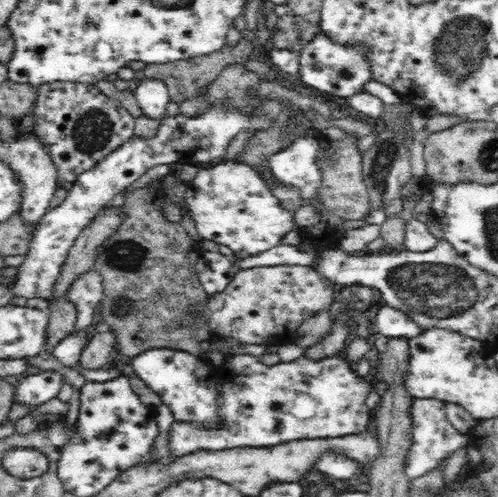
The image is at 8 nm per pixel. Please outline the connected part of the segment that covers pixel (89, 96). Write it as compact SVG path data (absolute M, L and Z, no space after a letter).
M52 82L42 85L40 89L37 118L34 134L51 146L52 155L61 171L61 179L76 183L76 180L90 170L96 169L106 157L114 154L129 141L134 140L135 119L122 107L122 104L114 98L109 98L102 93L96 85L78 84L77 82Z

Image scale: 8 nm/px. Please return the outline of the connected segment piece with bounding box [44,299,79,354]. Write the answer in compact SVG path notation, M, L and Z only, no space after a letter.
M70 299L49 301L48 312L50 313L50 338L44 354L53 353L54 348L72 334L79 314L78 305Z

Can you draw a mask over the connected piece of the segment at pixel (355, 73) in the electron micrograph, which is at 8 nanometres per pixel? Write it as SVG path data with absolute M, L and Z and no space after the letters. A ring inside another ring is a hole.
M318 34L308 46L299 51L299 71L305 87L316 88L339 98L348 98L359 92L363 82L371 80L365 62L362 60L360 49L342 49L329 41L323 34Z

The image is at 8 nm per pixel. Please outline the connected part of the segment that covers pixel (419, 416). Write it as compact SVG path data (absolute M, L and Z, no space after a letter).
M430 398L412 399L407 410L407 417L412 427L412 440L406 458L405 471L411 479L420 478L420 476L426 476L428 472L438 470L440 466L447 464L452 454L456 454L464 446L469 446L467 436L457 431L448 419L445 402Z

